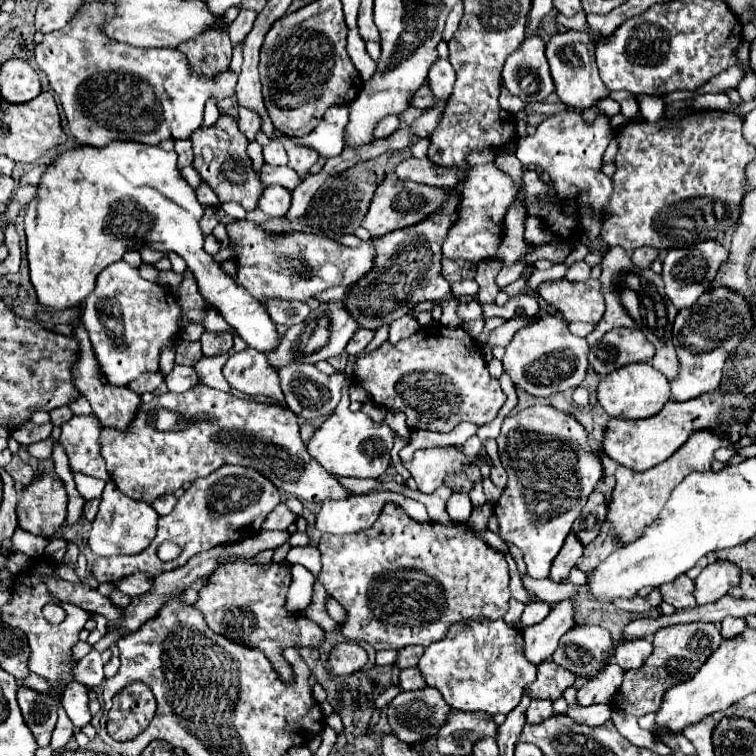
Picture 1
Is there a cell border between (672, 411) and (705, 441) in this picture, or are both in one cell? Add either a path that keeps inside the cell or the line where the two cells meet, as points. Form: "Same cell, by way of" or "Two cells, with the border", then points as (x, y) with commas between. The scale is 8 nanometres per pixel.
Two cells, with the border (653, 468), (653, 466), (658, 466), (671, 458), (695, 432), (711, 431), (714, 435), (717, 435), (717, 438), (722, 440), (723, 444)

